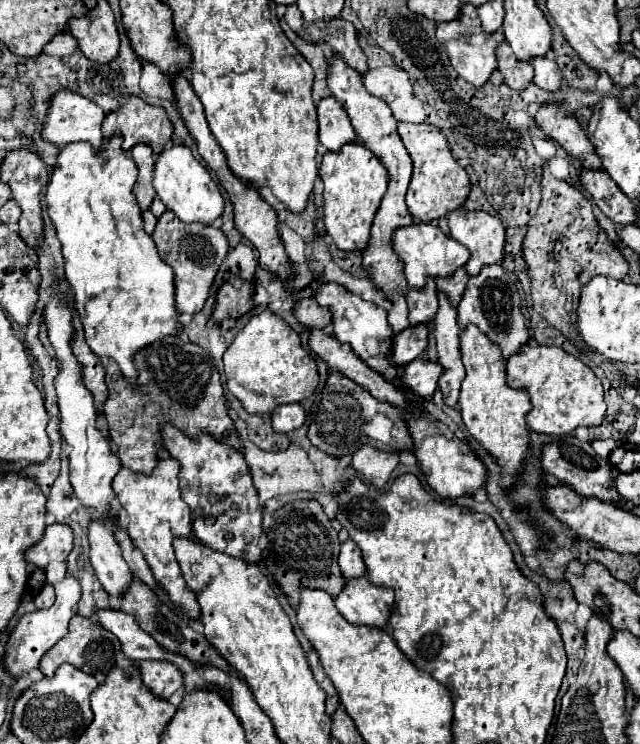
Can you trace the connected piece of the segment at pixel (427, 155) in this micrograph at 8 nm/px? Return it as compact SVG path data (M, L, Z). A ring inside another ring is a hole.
M399 123L399 137L403 139L411 159L413 159L413 177L407 191L407 207L413 219L429 223L447 215L449 211L463 205L469 195L471 183L465 169L453 159L447 139L435 125L415 125L415 123Z

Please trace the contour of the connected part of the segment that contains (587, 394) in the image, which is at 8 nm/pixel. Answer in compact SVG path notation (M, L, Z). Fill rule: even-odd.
M539 343L521 345L507 361L507 383L511 387L525 387L531 397L531 411L527 425L531 431L547 435L569 435L575 427L601 425L605 417L603 387L595 373L577 357L561 347L547 347Z

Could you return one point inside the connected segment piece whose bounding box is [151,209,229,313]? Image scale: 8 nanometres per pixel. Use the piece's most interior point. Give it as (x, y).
(194, 251)

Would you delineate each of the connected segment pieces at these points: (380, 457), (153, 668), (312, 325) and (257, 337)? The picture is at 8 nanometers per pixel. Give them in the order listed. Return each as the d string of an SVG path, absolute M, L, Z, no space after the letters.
M361 447L353 455L351 467L367 479L367 483L375 489L383 489L389 481L389 475L399 463L399 453L385 453L375 447Z
M141 661L139 667L143 683L163 699L169 699L183 687L183 673L175 665L169 665L169 661Z
M303 295L303 299L295 301L293 317L305 327L305 329L325 329L331 327L331 313L317 305L315 299Z
M269 309L253 315L237 333L223 353L223 363L229 391L251 415L269 415L279 405L299 403L307 399L319 383L315 359L303 349L299 335Z

